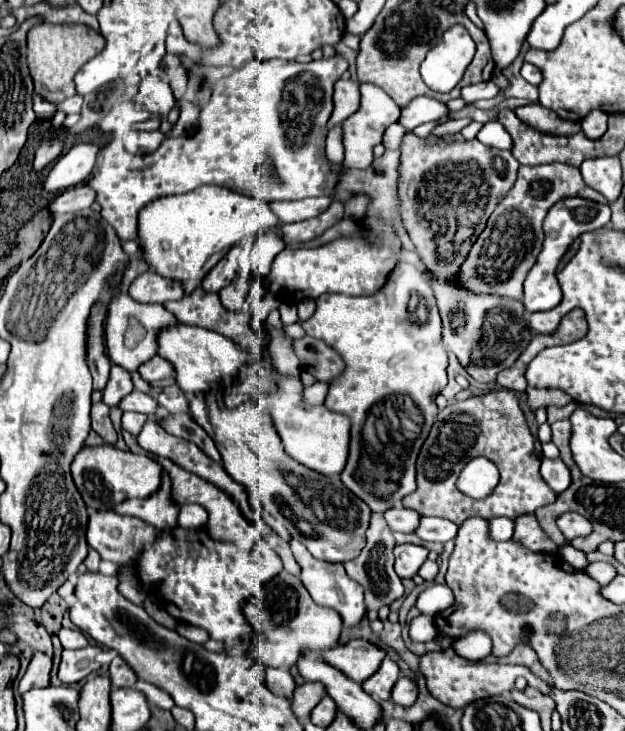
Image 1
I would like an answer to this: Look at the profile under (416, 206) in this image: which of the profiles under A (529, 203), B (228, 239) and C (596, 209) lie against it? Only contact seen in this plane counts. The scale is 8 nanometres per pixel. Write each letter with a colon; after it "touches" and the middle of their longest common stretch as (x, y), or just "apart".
A: touches (474, 243)
B: apart
C: touches (524, 306)

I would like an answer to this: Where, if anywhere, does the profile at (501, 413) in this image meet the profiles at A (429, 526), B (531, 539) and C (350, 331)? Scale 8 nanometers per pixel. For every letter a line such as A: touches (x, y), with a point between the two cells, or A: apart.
A: touches (442, 517)
B: touches (524, 514)
C: touches (416, 460)

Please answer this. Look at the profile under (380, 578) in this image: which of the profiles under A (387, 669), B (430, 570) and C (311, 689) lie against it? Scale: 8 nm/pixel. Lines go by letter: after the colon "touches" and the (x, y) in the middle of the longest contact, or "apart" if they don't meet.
A: apart
B: apart
C: apart

